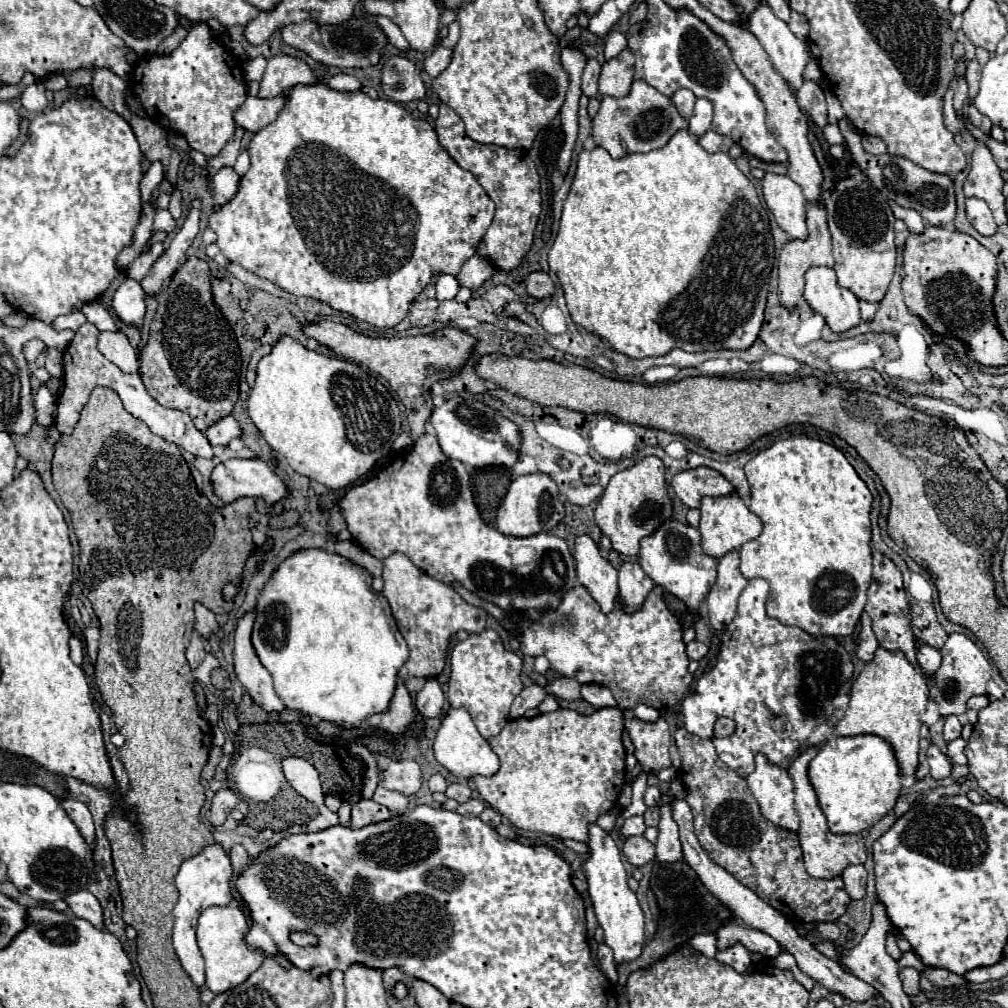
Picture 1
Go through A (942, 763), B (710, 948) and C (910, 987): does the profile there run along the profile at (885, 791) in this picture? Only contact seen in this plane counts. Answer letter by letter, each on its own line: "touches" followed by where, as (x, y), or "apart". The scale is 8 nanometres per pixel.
A: apart
B: apart
C: apart

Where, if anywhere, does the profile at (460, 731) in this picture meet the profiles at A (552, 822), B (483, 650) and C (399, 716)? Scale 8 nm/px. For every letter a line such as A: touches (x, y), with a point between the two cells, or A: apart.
A: touches (499, 764)
B: touches (472, 719)
C: apart

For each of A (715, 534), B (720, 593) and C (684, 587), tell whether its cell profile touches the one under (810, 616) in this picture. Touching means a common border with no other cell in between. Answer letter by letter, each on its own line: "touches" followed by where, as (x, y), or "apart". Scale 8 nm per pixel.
A: touches (761, 529)
B: touches (739, 567)
C: apart

